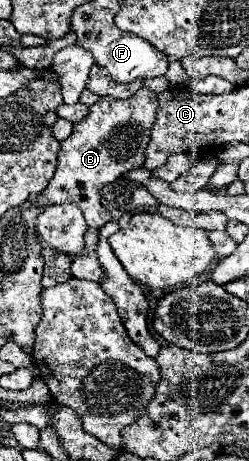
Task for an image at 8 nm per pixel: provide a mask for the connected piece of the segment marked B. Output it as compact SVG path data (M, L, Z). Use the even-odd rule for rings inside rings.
M141 87L129 99L103 97L89 107L89 115L75 123L69 139L61 141L59 165L55 169L49 187L29 199L21 207L47 207L59 203L73 203L81 209L87 225L101 229L111 221L111 211L101 205L101 187L117 181L121 175L143 167L145 149L149 143L149 129L155 121L157 95L147 87Z

